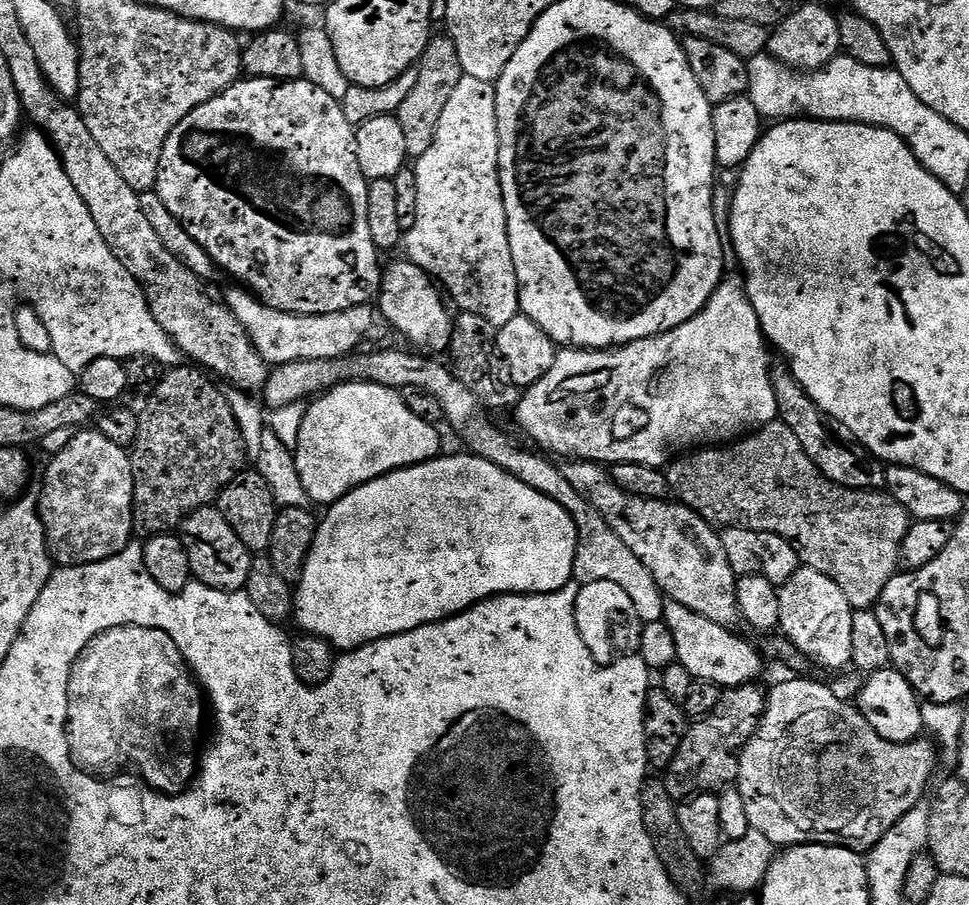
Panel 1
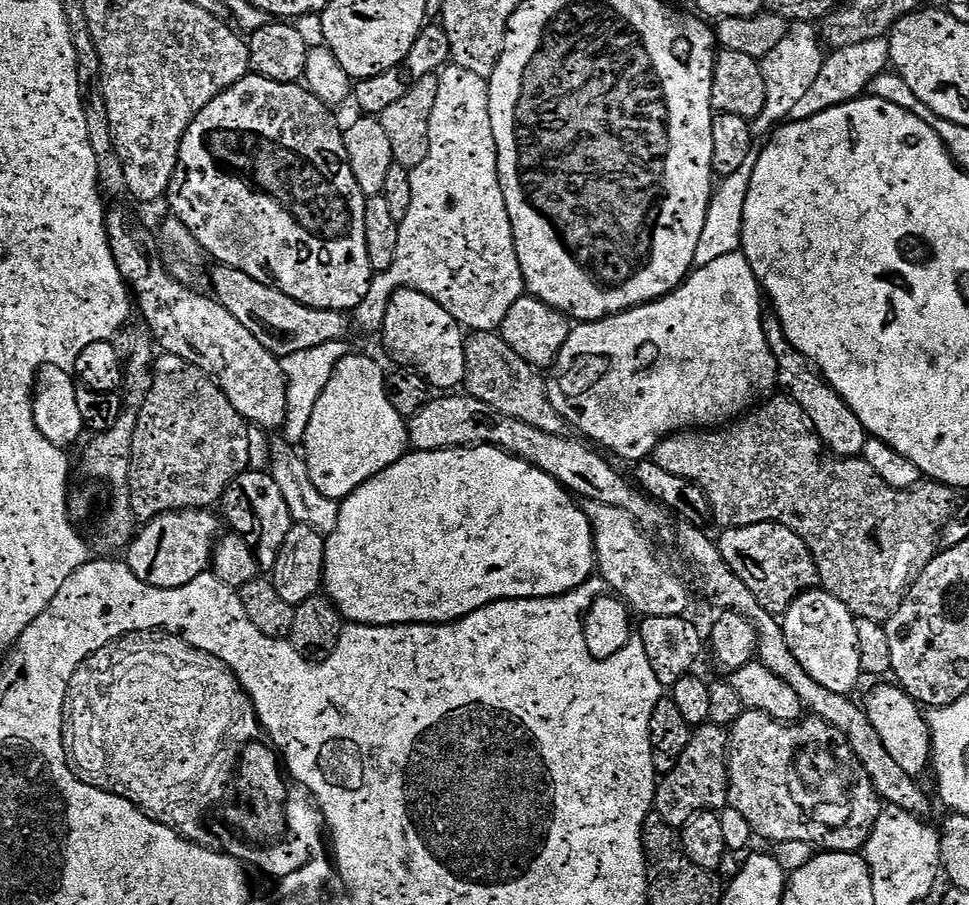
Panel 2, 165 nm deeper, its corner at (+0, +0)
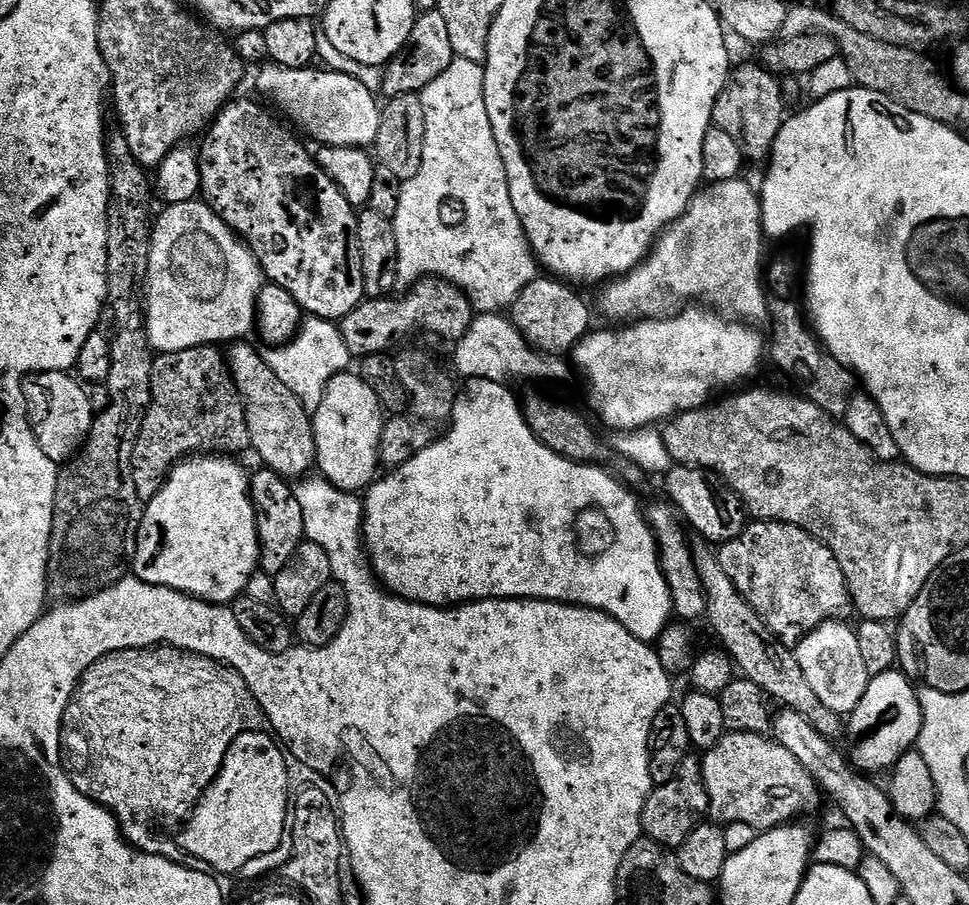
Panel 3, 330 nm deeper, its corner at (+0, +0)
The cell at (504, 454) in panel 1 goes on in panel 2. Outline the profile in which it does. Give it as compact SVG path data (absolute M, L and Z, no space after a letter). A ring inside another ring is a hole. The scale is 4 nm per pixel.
M580 500L579 505L592 527L592 544L596 547L595 571L599 579L633 613L640 612L641 617L684 616L688 608L687 586L656 557L651 542L644 537L645 529L634 517L626 510L618 510L616 506L606 506L602 502Z

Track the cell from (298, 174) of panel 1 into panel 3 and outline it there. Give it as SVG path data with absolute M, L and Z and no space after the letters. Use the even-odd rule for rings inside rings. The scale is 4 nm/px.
M233 99L220 109L219 116L212 121L210 127L207 129L206 135L203 137L203 139L205 138L204 145L199 145L198 148L202 199L204 203L212 207L232 227L232 231L236 233L237 237L247 244L248 248L256 256L256 261L260 264L260 269L264 271L265 277L271 283L282 286L282 290L290 290L290 294L294 294L294 298L299 302L301 309L309 317L318 320L339 322L343 320L346 314L350 314L355 310L360 305L361 300L365 299L364 283L362 282L362 258L358 250L357 209L353 208L350 202L346 202L346 194L342 194L342 190L338 185L324 172L324 169L321 168L320 163L316 160L315 155L311 151L308 153L307 146L309 147L309 145L291 127L288 127L289 129L283 128L263 108L265 105L263 103L260 104L255 104L252 100Z

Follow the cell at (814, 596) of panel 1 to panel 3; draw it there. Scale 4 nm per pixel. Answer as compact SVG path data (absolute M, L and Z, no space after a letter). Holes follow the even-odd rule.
M828 620L800 640L794 651L798 666L802 666L802 674L806 674L806 682L810 682L810 690L814 690L814 694L818 694L818 698L822 698L822 702L830 706L830 710L850 714L858 706L858 702L862 702L862 694L866 694L870 677L866 662L862 662L858 638L851 627L847 628L840 620Z

